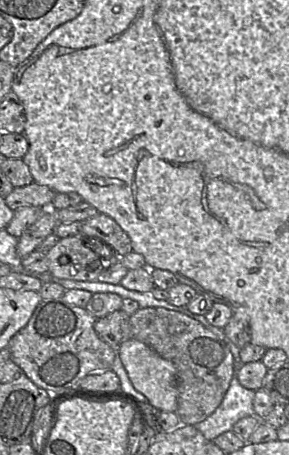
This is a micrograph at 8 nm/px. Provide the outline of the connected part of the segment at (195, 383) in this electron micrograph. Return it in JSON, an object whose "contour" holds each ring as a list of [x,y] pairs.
{"contour":[[[161,307],[140,308],[130,316],[131,338],[136,339],[176,368],[178,408],[181,423],[196,425],[204,421],[221,404],[240,364],[239,350],[219,331],[194,319]]]}

